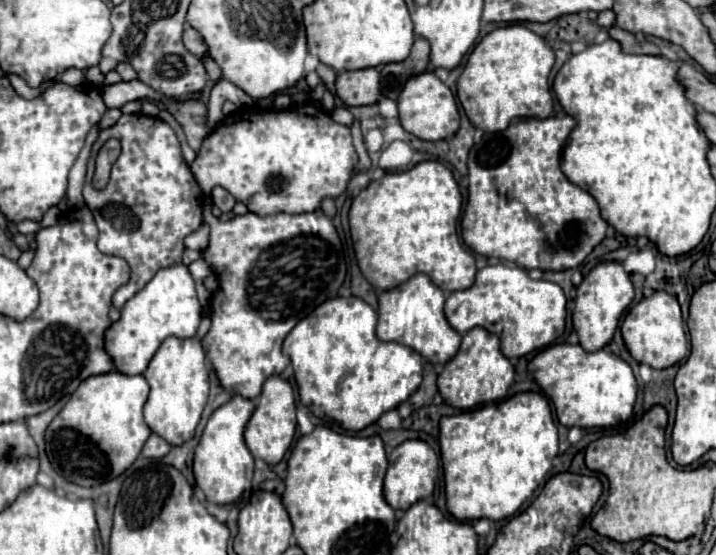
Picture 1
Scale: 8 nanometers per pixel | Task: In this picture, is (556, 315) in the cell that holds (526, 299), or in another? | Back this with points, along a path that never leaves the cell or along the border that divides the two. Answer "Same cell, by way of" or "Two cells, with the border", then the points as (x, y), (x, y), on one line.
Same cell, by way of (542, 307)

